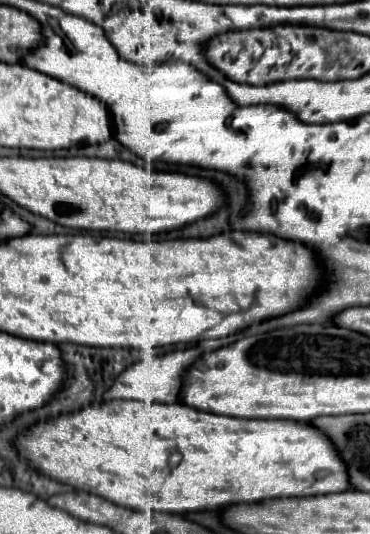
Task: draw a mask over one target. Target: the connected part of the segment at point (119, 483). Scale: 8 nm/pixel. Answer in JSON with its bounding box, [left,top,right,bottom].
[16,401,354,511]

